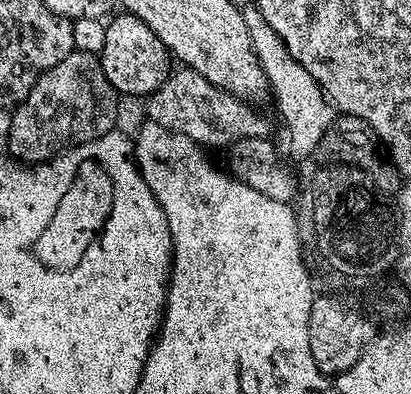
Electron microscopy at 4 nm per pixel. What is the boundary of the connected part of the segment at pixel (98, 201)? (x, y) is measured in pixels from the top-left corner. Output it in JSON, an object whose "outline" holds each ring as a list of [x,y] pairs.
{"outline":[[[83,161],[76,166],[76,175],[58,198],[54,219],[38,235],[34,243],[34,256],[48,269],[74,269],[86,255],[93,241],[100,235],[112,210],[112,180],[99,161]]]}

